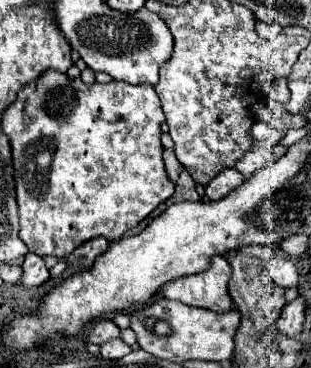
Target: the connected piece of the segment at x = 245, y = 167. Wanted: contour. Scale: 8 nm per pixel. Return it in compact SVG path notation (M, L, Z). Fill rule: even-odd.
M253 141L251 151L247 151L247 155L243 155L243 159L239 159L233 169L237 169L241 175L249 177L249 175L253 175L253 171L259 171L261 167L267 167L267 165L271 165L273 161L277 161L285 151L287 151L287 149L285 149L283 145L267 147L265 143Z

